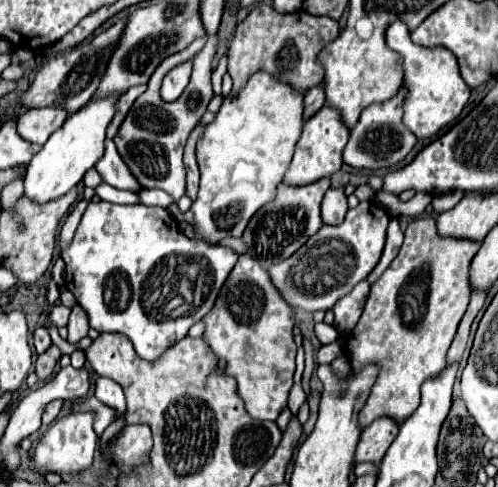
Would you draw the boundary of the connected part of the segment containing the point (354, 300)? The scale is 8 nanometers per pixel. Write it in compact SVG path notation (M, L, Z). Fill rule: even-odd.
M365 281L365 283L361 283L361 287L355 287L349 295L345 295L343 299L339 299L333 305L331 311L335 315L335 327L339 333L353 331L353 327L357 325L357 321L361 317L367 295L369 295L369 285Z

